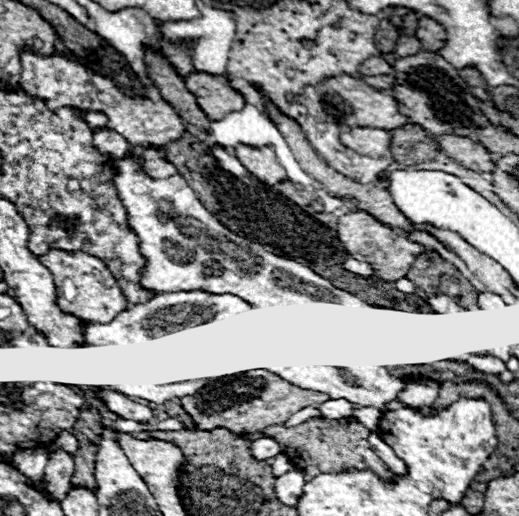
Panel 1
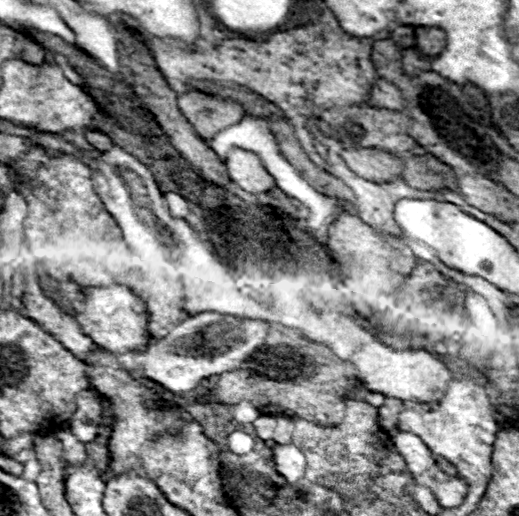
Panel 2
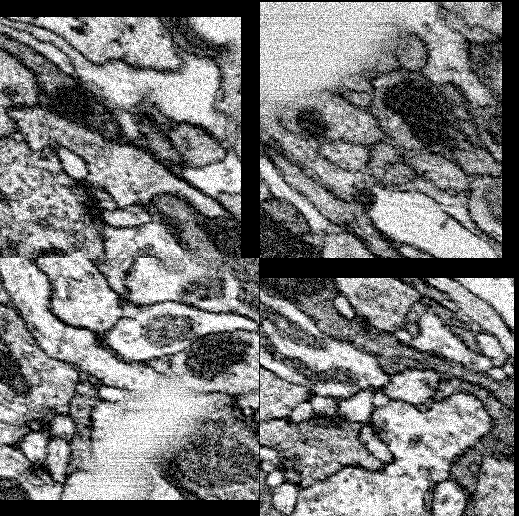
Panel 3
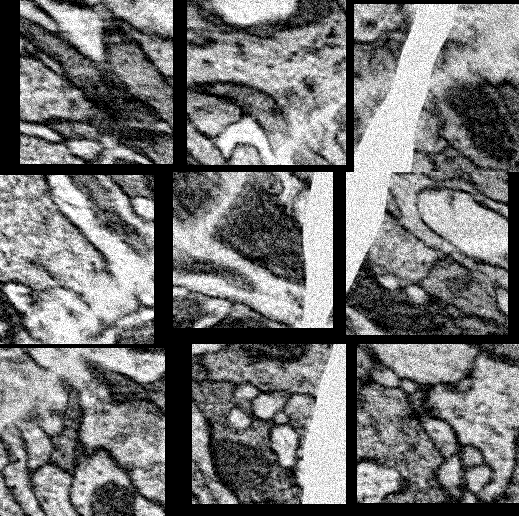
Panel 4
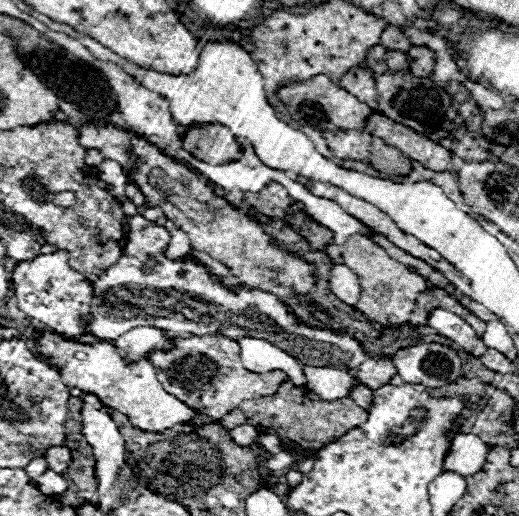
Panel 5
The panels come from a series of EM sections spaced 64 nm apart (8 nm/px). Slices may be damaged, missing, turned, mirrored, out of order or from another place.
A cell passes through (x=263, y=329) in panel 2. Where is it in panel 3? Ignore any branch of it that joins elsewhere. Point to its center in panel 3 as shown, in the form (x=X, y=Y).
(x=160, y=331)

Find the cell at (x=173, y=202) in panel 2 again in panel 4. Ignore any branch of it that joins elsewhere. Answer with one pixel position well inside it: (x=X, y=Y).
(x=147, y=209)

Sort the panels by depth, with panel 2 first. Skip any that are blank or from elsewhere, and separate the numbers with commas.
2, 4, 1, 3, 5

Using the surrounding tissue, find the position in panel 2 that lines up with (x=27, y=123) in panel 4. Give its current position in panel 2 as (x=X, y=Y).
(x=43, y=134)

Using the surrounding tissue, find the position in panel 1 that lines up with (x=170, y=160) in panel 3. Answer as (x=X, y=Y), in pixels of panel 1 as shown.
(x=188, y=112)

